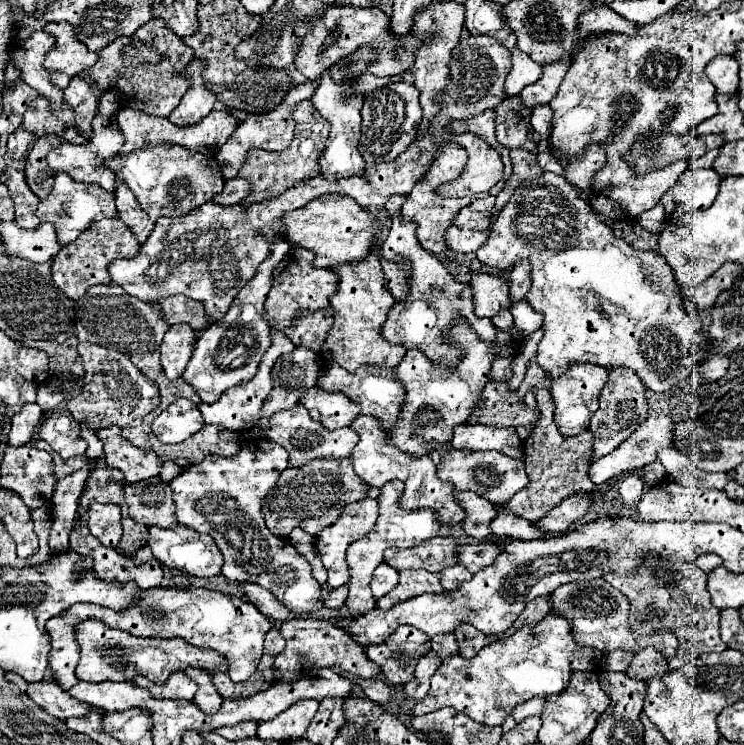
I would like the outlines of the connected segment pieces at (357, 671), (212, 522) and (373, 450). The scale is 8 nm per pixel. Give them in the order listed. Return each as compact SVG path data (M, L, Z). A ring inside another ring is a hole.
M292 618L280 626L282 636L286 638L286 648L274 660L274 678L280 680L286 672L304 672L318 670L318 668L334 668L338 666L342 672L350 672L362 680L374 678L380 670L366 658L366 652L360 644L352 640L352 636L330 624L328 620L314 620L314 618Z
M256 440L256 442L244 444L242 450L234 458L224 458L224 456L204 458L200 464L188 466L178 478L174 478L170 482L170 486L174 490L178 522L196 532L210 534L214 538L216 546L220 548L220 552L224 556L222 574L230 582L254 582L254 584L270 590L292 614L306 616L308 612L312 612L314 604L320 600L322 588L314 580L312 566L306 562L306 558L300 556L296 552L296 548L286 538L274 536L266 528L264 516L260 512L262 498L268 494L270 488L274 488L278 476L286 468L288 468L288 454L282 446L278 446L276 442L268 442L268 440Z
M360 414L352 422L352 428L360 436L360 442L356 444L356 448L352 452L352 462L354 462L356 474L364 482L368 482L370 486L378 486L380 488L380 486L384 486L390 480L400 480L400 482L404 482L404 496L400 498L400 506L404 510L434 508L440 514L440 522L444 522L444 524L460 524L462 522L462 518L464 518L462 508L452 498L454 486L450 486L450 482L442 482L436 476L436 464L432 462L432 458L428 454L412 456L412 454L402 452L396 446L392 446L392 442L388 440L386 432L382 430L382 424L378 422L378 418Z

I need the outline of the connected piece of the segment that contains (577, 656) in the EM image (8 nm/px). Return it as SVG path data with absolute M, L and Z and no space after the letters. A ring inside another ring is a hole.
M548 614L536 624L526 624L504 640L482 648L474 658L452 654L430 678L428 694L416 702L414 714L428 714L450 706L472 720L488 726L500 726L516 704L534 696L550 696L566 690L574 670L600 670L602 652L590 646L578 646L570 622L560 614Z

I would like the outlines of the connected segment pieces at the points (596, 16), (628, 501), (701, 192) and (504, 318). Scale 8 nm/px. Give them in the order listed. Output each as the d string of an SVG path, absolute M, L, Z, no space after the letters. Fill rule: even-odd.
M596 6L596 10L590 10L580 18L580 34L588 34L588 32L636 34L638 28L640 28L638 24L614 14L612 10L608 10L608 6Z
M632 472L626 474L624 480L620 482L619 495L624 505L631 505L638 502L644 492L644 482L640 480L640 474Z
M688 168L678 182L660 198L666 220L676 220L686 212L706 210L712 206L720 190L720 174L712 168Z
M510 308L498 312L494 318L492 318L492 324L496 328L504 328L504 330L510 330L512 328L512 314L510 314Z

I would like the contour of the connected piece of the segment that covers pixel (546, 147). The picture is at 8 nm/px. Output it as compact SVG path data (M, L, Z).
M540 138L538 140L538 166L544 172L554 172L558 176L564 176L566 174L564 166L560 164L560 160L554 158L554 154L550 150L550 142L546 142L546 138Z

